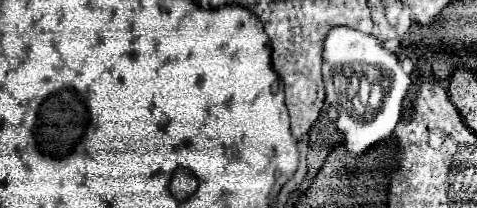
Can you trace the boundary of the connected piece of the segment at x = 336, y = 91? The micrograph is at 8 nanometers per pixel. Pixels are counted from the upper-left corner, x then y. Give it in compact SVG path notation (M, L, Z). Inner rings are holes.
M336 26L326 34L322 58L326 100L338 110L336 126L344 134L344 142L350 152L348 174L352 174L356 158L376 142L386 140L398 124L402 100L410 88L410 76L402 70L396 54L388 52L374 36L348 26ZM374 88L382 94L392 88L392 106L370 106L370 94Z

